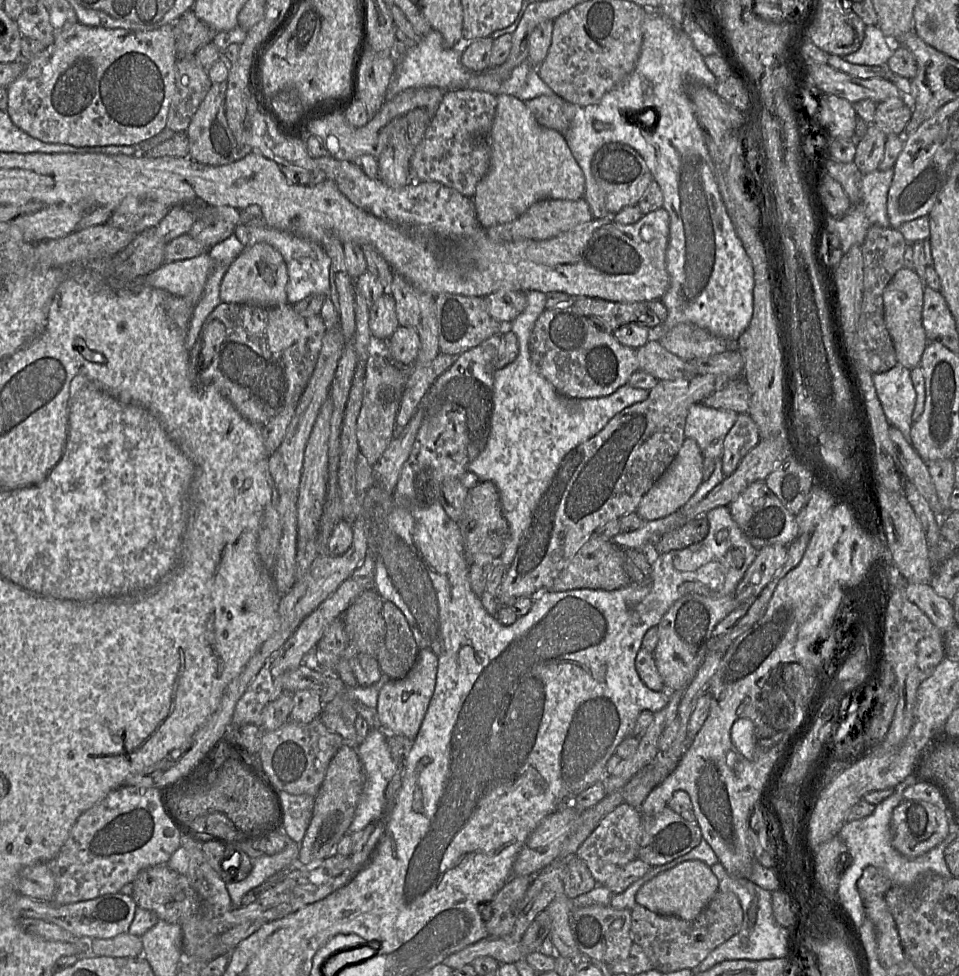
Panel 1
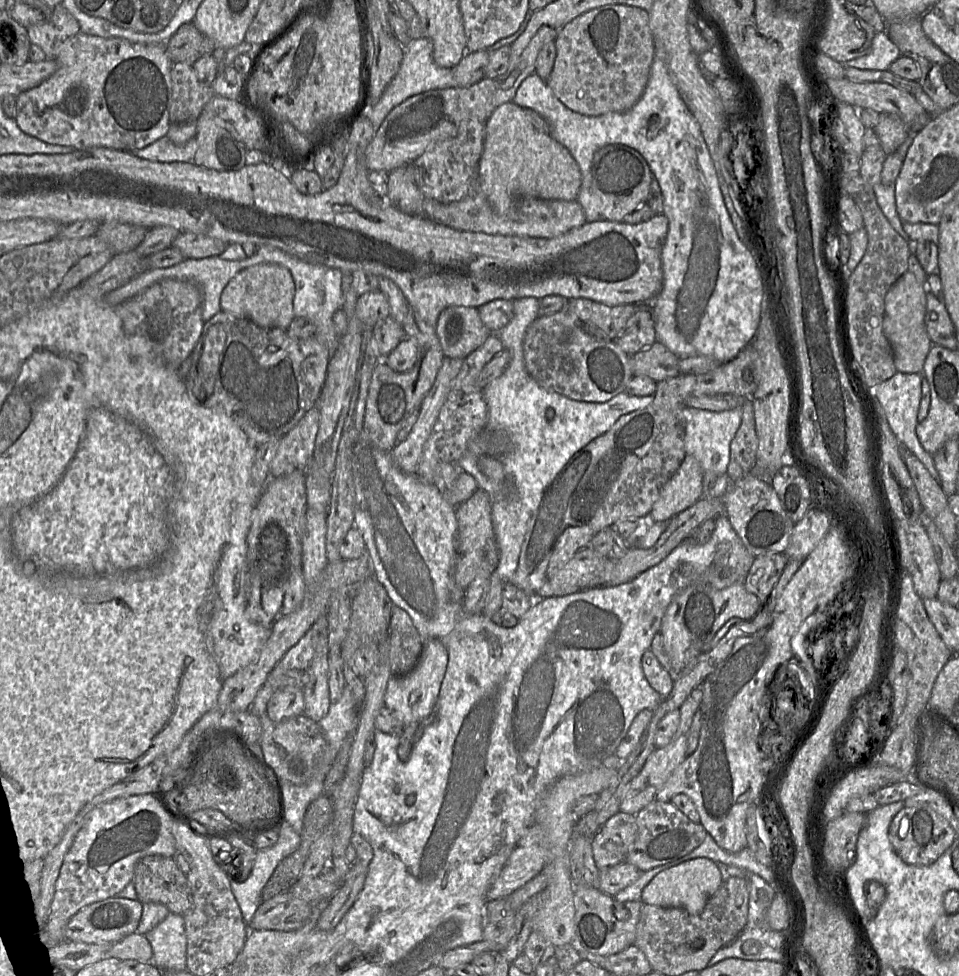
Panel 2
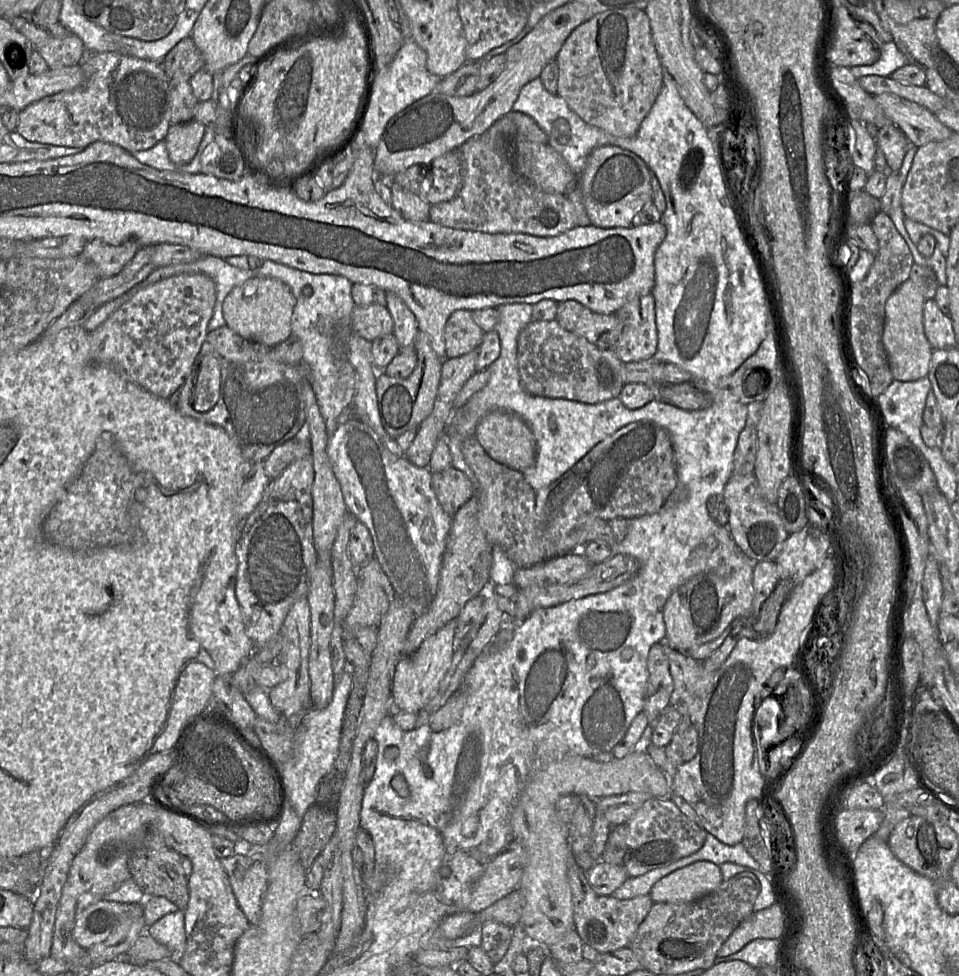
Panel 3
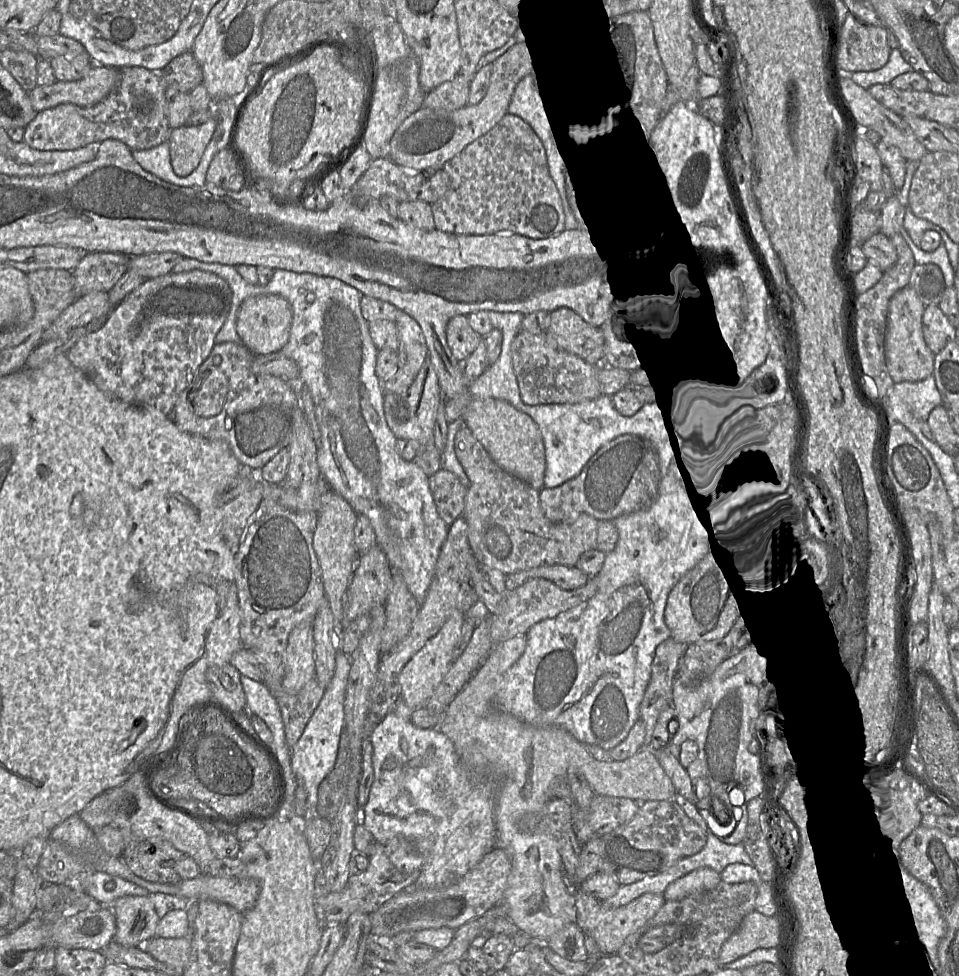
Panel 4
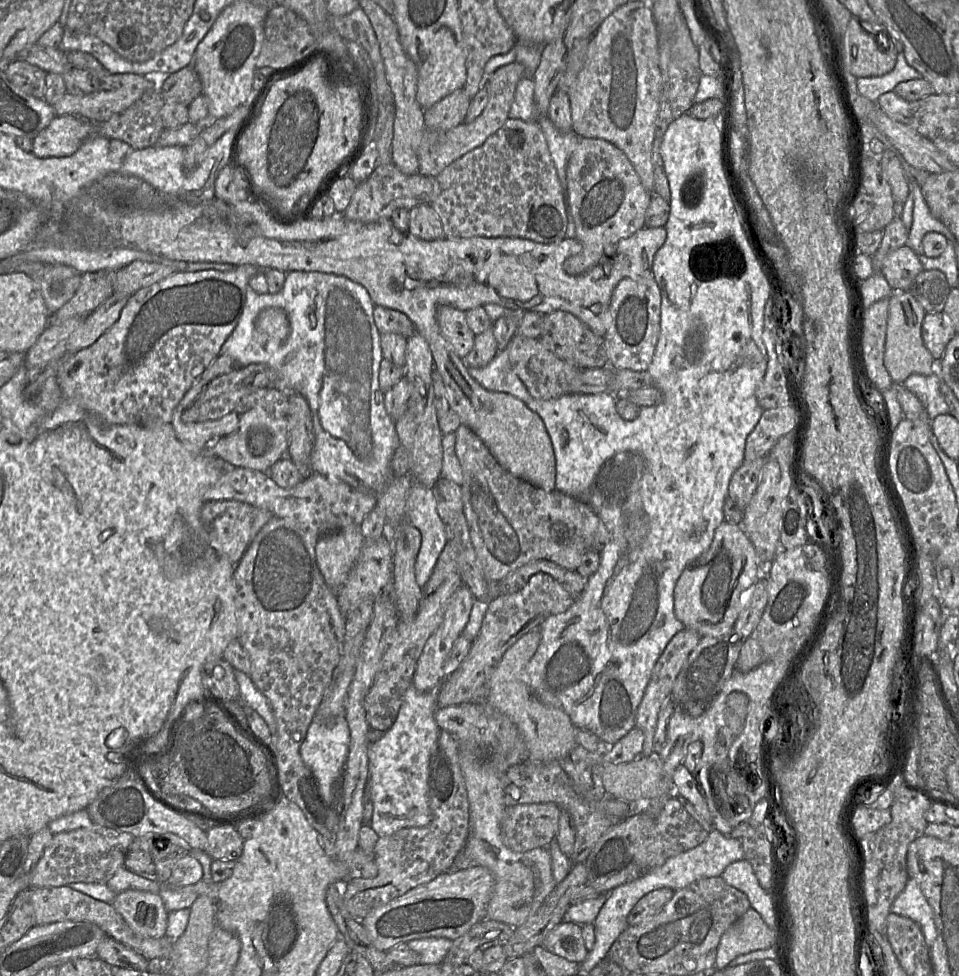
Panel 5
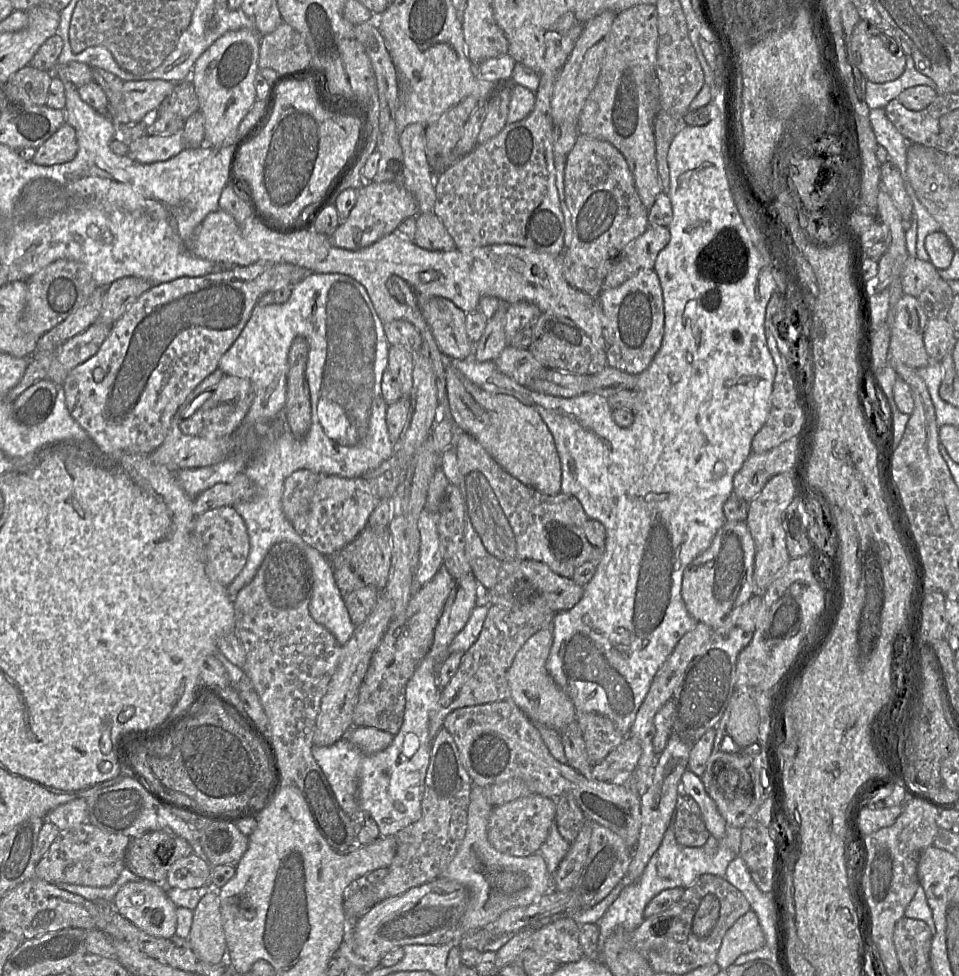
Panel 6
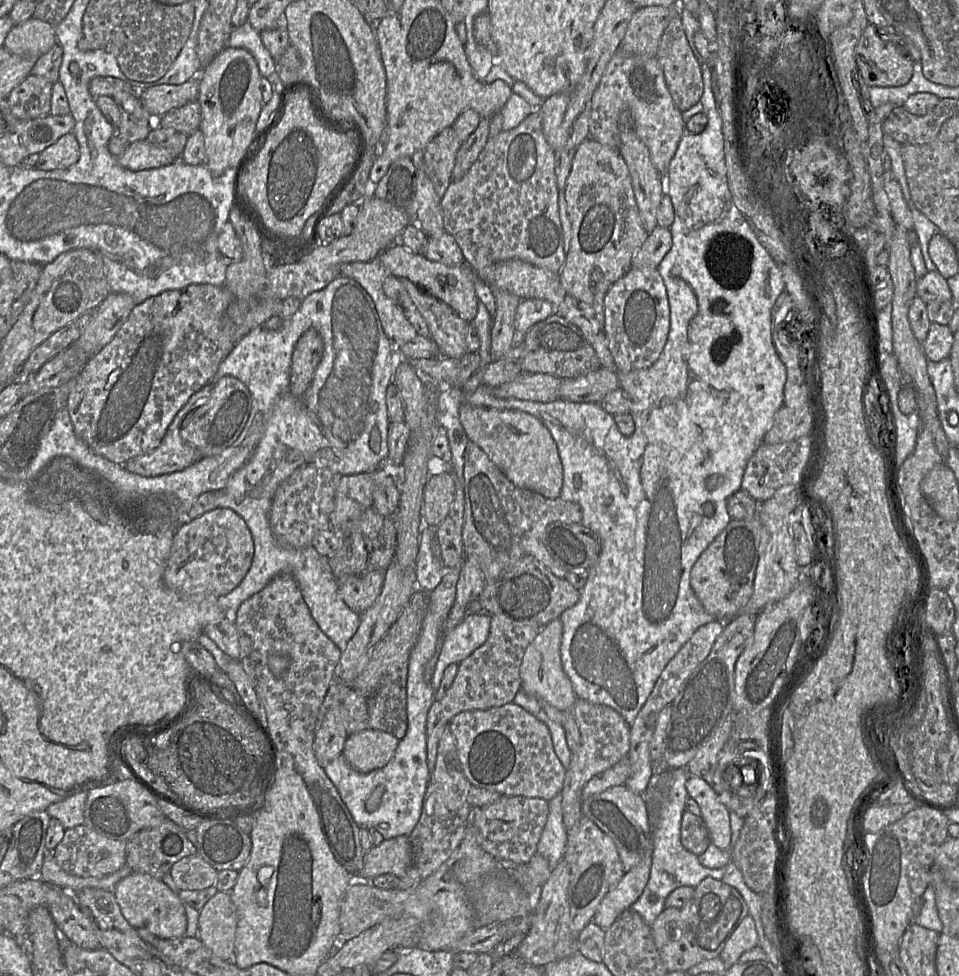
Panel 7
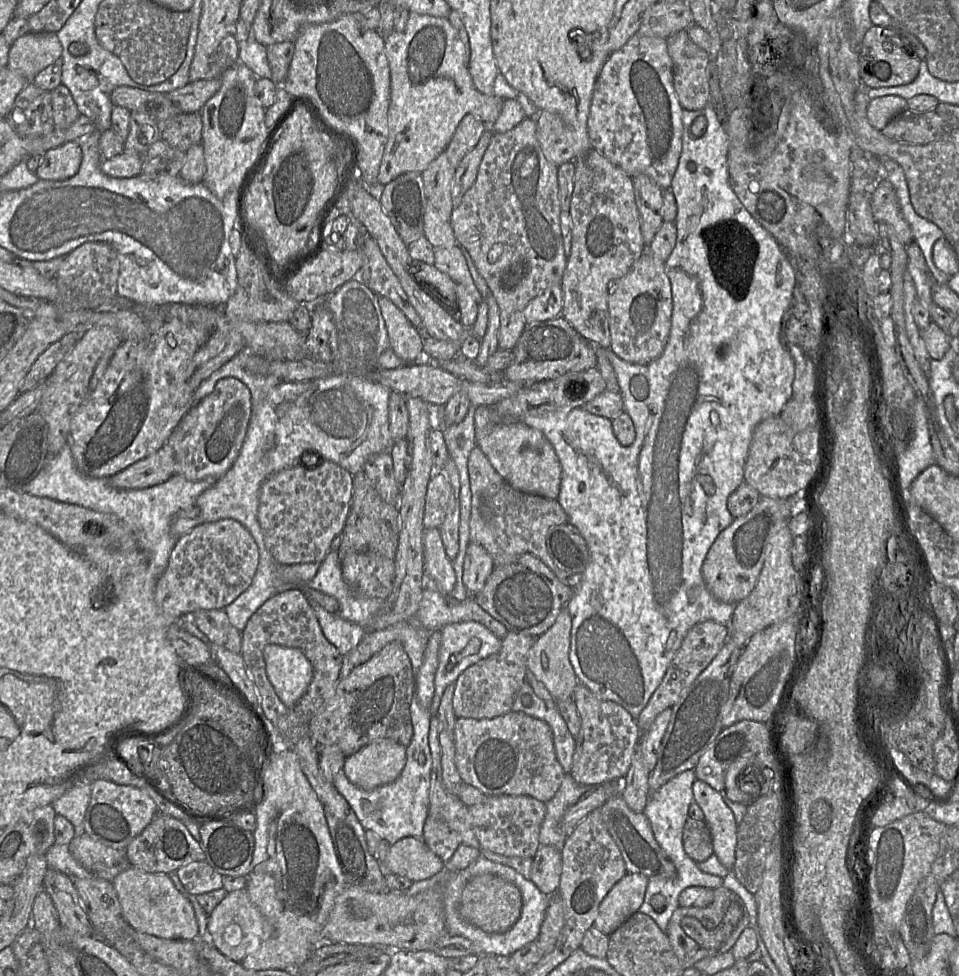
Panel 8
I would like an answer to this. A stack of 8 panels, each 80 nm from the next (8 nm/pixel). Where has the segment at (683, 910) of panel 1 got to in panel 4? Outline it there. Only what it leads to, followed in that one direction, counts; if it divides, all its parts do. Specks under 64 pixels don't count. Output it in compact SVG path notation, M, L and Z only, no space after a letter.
M704 867L693 870L670 883L663 896L666 901L681 900L693 893L702 893L715 888L721 881L720 874Z

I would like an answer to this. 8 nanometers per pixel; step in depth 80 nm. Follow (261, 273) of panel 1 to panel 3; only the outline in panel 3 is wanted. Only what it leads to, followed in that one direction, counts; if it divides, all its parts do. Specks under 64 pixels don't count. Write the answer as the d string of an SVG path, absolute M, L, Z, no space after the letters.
M255 274L227 294L222 304L223 317L226 325L242 338L273 348L292 335L295 303L290 287L284 282Z

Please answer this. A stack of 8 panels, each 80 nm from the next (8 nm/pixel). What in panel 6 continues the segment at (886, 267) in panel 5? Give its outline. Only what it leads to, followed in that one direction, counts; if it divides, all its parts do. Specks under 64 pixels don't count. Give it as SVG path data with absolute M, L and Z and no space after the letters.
M909 256L902 273L902 289L904 294L918 297L933 281L940 278L934 265L918 257Z

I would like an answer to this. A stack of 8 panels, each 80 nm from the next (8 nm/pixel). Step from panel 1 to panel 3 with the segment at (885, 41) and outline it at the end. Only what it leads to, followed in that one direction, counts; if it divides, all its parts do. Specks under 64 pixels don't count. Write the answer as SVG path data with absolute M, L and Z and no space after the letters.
M892 41L883 43L881 56L874 64L854 66L849 69L851 74L856 79L868 75L890 77L894 71L907 65L908 63L908 59L902 54L897 45Z

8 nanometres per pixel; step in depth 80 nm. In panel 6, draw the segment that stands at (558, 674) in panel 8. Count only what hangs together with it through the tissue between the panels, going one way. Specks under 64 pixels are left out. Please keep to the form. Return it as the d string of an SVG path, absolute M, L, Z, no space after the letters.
M551 626L541 628L532 635L515 655L507 672L510 700L534 723L561 732L576 719L576 708L546 669L546 661L553 642Z

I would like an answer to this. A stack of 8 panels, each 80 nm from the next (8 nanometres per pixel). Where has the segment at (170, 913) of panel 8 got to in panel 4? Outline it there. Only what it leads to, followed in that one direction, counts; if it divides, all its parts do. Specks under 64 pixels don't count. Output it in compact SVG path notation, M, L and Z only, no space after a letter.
M125 896L116 900L113 906L116 917L116 932L113 941L131 947L140 947L156 936L160 921L149 896Z

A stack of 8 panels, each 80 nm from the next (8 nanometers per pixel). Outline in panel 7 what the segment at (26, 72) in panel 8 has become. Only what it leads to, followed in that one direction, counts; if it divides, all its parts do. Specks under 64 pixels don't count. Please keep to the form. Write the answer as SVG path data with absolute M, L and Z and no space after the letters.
M31 17L13 25L5 38L4 47L15 55L36 61L57 43L56 26Z

